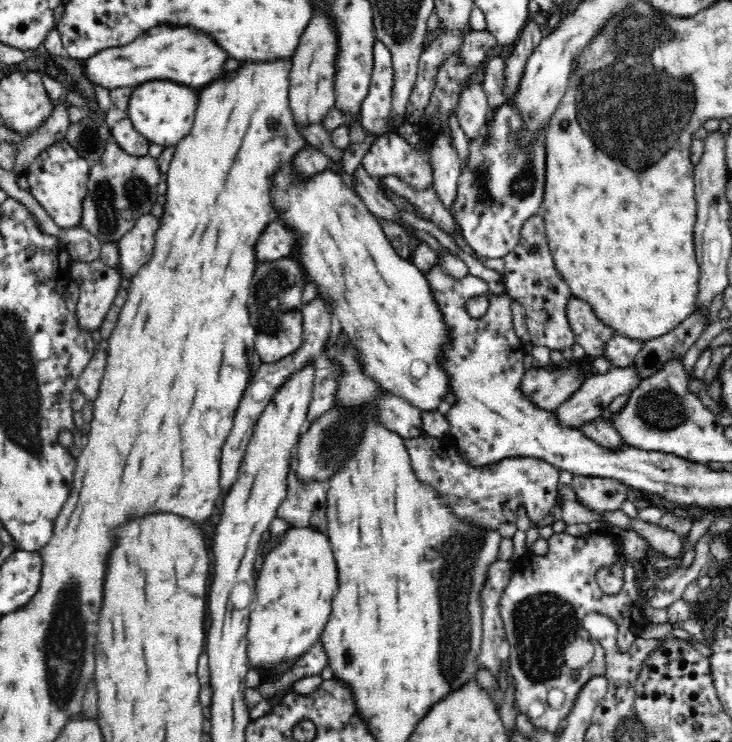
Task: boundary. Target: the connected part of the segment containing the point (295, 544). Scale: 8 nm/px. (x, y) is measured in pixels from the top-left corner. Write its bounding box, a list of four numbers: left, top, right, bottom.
[247,524,338,672]

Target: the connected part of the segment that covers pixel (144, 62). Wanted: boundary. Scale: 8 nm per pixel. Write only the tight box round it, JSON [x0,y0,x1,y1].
[84,26,226,92]

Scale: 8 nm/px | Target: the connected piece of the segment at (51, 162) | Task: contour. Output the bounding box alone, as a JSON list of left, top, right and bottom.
[26,139,91,228]

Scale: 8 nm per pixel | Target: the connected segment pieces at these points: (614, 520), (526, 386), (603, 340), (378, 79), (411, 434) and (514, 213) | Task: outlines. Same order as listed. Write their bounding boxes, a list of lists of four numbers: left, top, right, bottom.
[[602,510,686,558],[522,361,591,411],[567,297,618,357],[362,41,394,136],[378,391,425,439],[452,16,545,259]]

